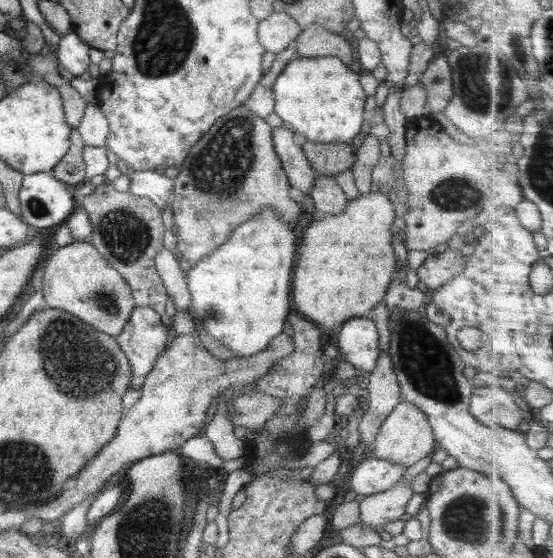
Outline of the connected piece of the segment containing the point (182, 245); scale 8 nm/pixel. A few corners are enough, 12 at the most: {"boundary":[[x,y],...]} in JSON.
{"boundary":[[245,104],[178,168],[177,250],[190,266],[264,207],[301,205],[272,128]]}

